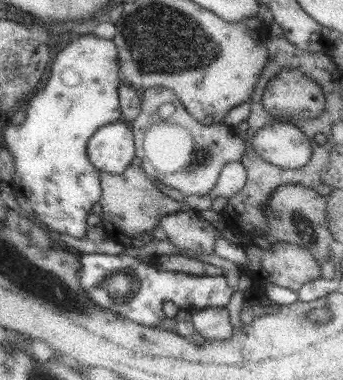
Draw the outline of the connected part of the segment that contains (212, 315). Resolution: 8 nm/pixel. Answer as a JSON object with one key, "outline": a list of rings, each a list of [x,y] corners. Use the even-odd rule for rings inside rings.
{"outline":[[[208,307],[191,312],[195,332],[206,340],[226,340],[232,335],[228,312],[224,307]]]}

